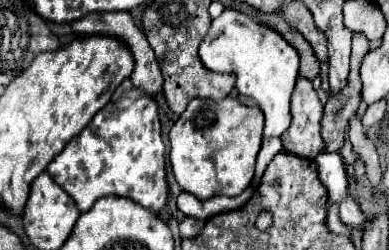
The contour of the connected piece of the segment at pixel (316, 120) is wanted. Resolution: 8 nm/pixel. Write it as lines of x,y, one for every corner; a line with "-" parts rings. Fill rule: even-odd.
299,77
291,97
291,127
283,133
281,141
287,153
299,157
315,157
321,147
321,113
323,105
309,79

